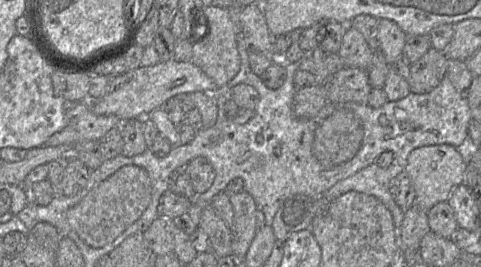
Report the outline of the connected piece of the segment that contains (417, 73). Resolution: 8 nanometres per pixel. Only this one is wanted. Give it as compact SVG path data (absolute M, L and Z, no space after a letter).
M431 47L421 58L411 63L409 77L406 79L410 91L425 94L433 90L445 77L447 57Z

